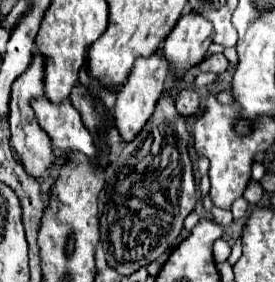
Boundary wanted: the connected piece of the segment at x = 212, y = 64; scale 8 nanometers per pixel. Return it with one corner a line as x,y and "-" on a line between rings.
218,53
218,55
214,55
214,57
206,57
202,63
198,63
198,71
212,71
212,73
222,73
222,71
226,71
226,67
228,67
228,61
226,61
226,57
222,55
222,53

